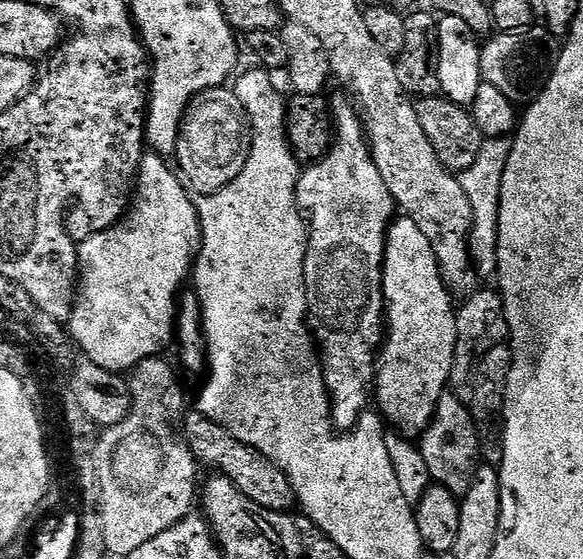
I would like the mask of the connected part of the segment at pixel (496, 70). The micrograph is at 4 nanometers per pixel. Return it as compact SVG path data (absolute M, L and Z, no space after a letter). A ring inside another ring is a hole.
M544 26L497 32L482 43L481 79L484 83L499 86L514 104L524 105L541 96L547 82L551 82L561 49L558 37L552 36Z

